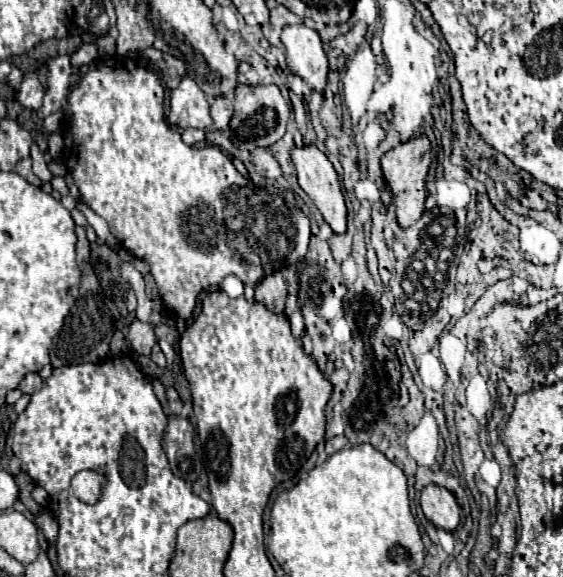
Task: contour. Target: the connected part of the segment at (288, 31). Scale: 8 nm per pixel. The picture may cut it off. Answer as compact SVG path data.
M306 24L286 26L280 36L286 48L286 64L298 74L312 90L322 92L326 86L328 58L322 50L322 42L316 30Z

